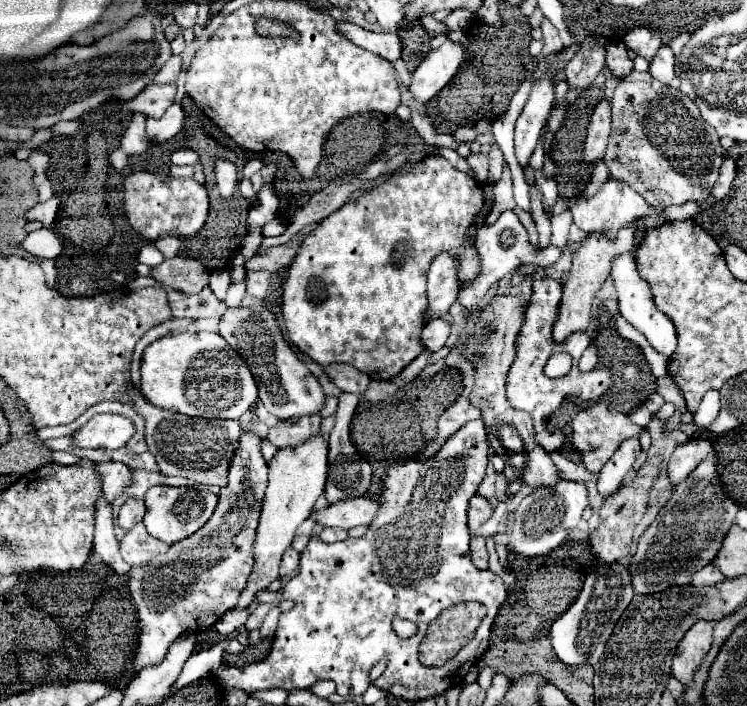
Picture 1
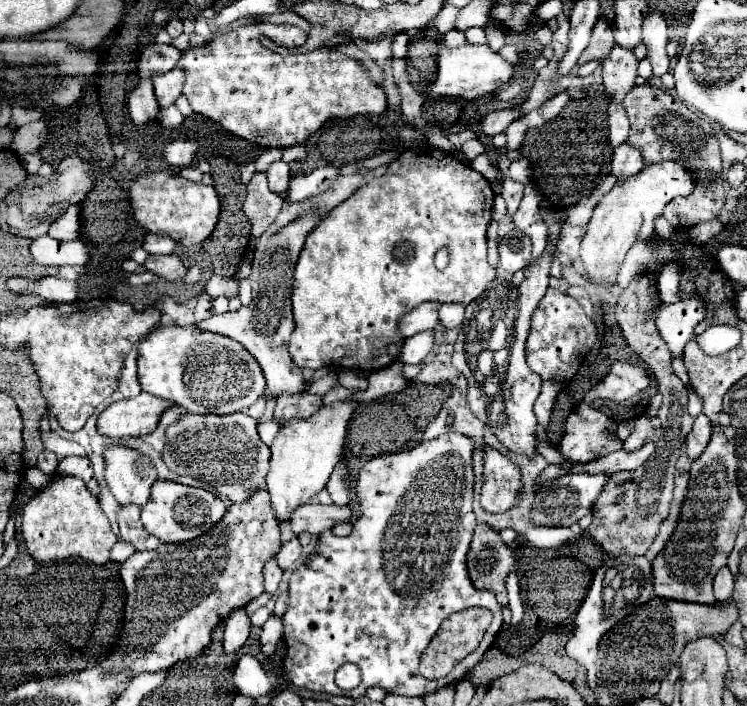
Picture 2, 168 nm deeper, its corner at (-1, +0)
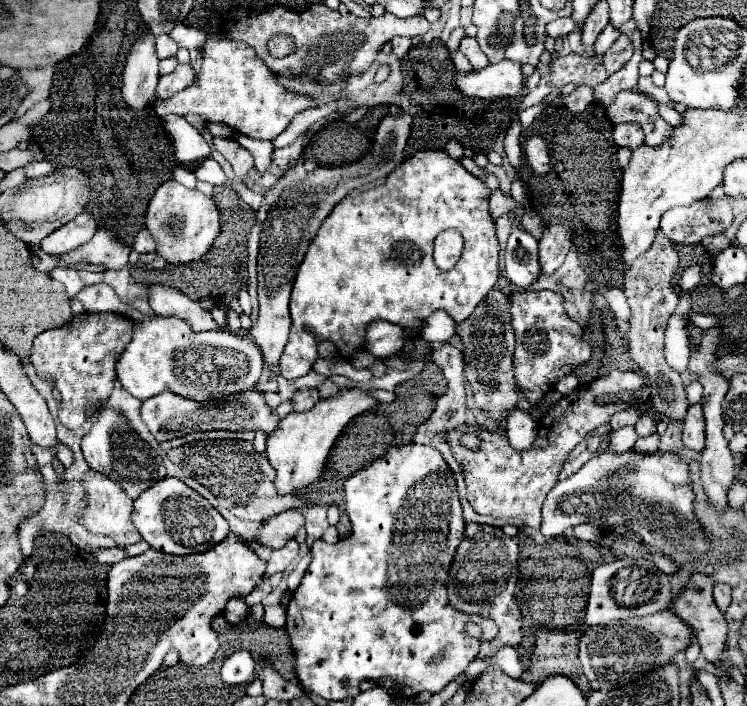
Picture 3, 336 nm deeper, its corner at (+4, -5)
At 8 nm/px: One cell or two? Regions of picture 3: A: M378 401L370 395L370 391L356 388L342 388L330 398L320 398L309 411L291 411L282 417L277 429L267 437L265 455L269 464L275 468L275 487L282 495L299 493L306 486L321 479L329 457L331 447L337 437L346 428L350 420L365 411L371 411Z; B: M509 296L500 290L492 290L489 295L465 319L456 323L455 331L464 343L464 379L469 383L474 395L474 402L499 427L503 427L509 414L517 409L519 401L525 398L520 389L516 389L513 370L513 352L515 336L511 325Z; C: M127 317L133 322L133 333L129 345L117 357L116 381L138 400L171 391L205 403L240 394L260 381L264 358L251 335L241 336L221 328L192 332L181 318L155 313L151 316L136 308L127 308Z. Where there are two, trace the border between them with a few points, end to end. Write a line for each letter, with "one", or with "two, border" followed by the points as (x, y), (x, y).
A: one
B: one
C: one

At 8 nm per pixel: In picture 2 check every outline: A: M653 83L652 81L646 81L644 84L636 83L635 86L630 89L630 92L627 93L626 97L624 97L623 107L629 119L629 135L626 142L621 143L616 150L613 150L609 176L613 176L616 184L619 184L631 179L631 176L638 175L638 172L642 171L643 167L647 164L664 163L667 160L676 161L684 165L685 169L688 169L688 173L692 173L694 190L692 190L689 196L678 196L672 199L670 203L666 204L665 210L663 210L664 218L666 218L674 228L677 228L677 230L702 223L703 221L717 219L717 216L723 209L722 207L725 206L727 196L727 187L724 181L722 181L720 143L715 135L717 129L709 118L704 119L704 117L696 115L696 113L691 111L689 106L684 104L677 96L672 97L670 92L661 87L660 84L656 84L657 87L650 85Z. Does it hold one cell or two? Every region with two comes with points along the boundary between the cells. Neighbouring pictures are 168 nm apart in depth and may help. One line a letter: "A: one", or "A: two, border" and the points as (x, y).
A: two, border (626, 142), (641, 152), (642, 161), (645, 165)

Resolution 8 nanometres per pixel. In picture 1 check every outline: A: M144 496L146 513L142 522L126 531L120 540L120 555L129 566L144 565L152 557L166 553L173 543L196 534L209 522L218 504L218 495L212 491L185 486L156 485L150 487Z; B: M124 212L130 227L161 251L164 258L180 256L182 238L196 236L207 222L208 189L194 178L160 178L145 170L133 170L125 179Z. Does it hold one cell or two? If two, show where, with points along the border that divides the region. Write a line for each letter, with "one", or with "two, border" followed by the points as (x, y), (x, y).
A: two, border (142, 522), (145, 529), (154, 538), (158, 538), (169, 546)
B: two, border (181, 238), (176, 235), (161, 235), (153, 242)

